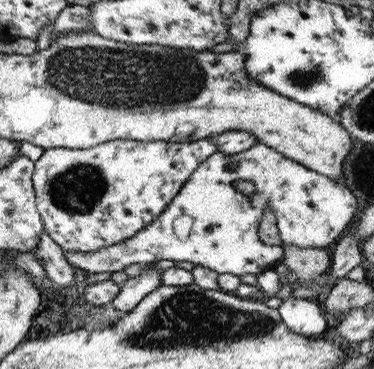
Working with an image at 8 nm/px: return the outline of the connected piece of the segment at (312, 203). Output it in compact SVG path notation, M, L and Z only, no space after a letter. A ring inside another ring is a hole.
M257 142L255 145L233 155L225 155L221 152L213 152L206 157L191 172L187 181L181 186L177 195L168 202L165 209L149 222L147 226L129 239L102 247L97 251L85 253L84 251L64 251L65 259L77 269L85 273L111 273L121 271L127 265L134 263L153 263L160 259L169 261L189 261L194 266L203 266L212 269L215 273L230 273L235 277L241 275L257 275L269 270L282 256L282 245L266 245L257 236L257 227L261 221L261 213L265 209L271 209L277 220L277 231L281 243L296 245L300 248L324 248L333 243L355 215L357 203L353 193L342 183L332 180L330 177L307 169L304 165L283 157L274 149ZM237 179L251 181L255 192L251 196L245 196L233 188L233 182Z

